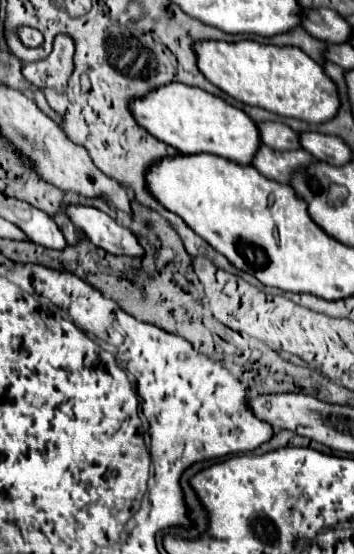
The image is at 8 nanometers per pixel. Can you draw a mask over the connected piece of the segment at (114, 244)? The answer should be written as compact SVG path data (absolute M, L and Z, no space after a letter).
M65 206L67 216L75 226L79 226L87 238L103 248L105 252L111 252L113 256L143 256L145 250L139 244L137 236L129 230L119 226L113 218L109 218L105 212L87 208L87 206Z

